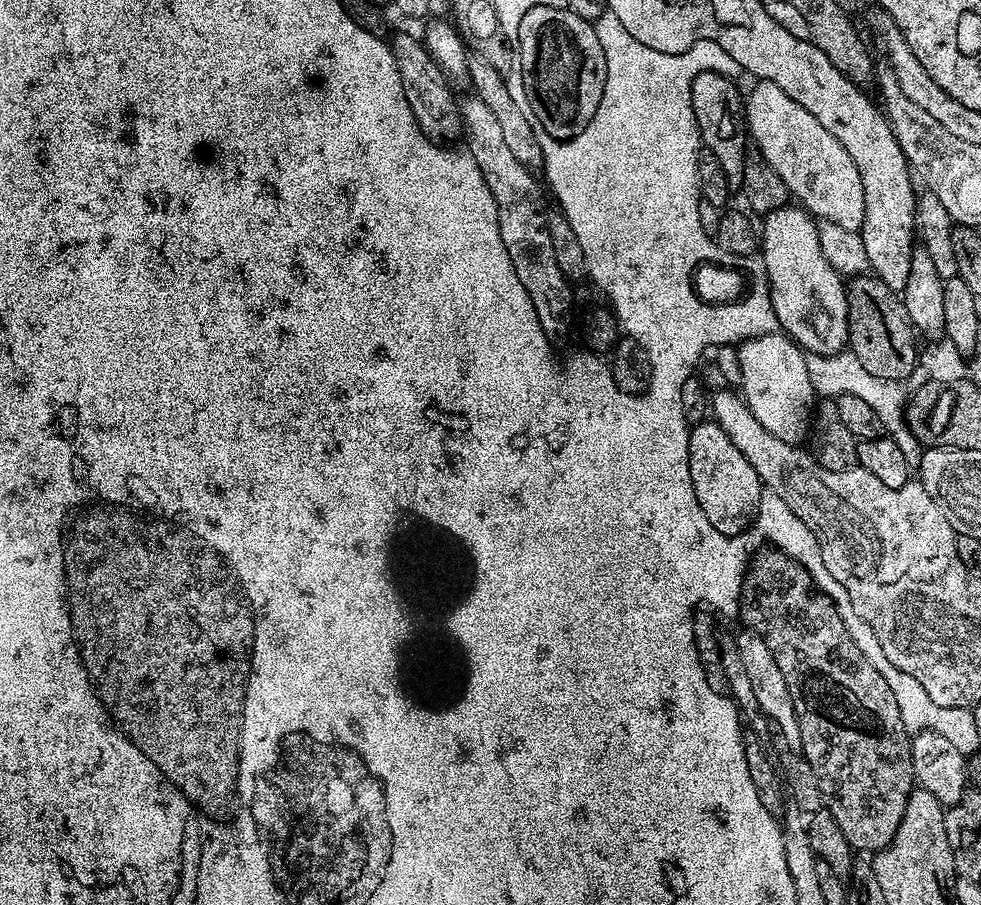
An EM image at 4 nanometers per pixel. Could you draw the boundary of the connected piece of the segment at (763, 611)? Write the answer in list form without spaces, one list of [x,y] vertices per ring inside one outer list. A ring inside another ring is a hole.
[[[764,546],[751,557],[738,597],[738,616],[744,619],[745,629],[758,633],[770,646],[770,654],[774,654],[774,662],[786,678],[798,718],[799,751],[818,778],[824,808],[842,826],[842,834],[857,853],[881,852],[894,838],[906,812],[908,795],[914,791],[910,730],[898,714],[894,690],[858,650],[831,598],[813,585],[812,575],[797,560],[779,548]]]

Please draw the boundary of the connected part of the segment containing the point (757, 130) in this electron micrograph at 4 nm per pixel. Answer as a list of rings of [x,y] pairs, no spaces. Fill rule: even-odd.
[[[762,80],[753,83],[752,93],[746,96],[746,132],[750,137],[751,143],[758,146],[760,156],[774,170],[774,174],[778,174],[778,178],[782,178],[782,182],[786,182],[789,193],[793,197],[796,196],[801,205],[807,211],[811,212],[813,217],[819,218],[821,221],[829,220],[834,222],[834,226],[842,226],[842,230],[850,230],[851,232],[859,232],[864,215],[866,214],[866,198],[862,194],[862,178],[858,174],[858,166],[854,166],[854,158],[850,158],[850,154],[846,154],[846,150],[842,146],[842,142],[838,142],[838,138],[834,138],[830,134],[830,130],[826,130],[826,126],[822,126],[822,122],[818,122],[818,118],[814,118],[814,114],[810,114],[810,110],[802,110],[802,106],[798,106],[798,102],[794,102],[794,98],[790,98],[790,94],[786,94],[786,90],[781,90],[779,86],[774,86],[774,82]]]

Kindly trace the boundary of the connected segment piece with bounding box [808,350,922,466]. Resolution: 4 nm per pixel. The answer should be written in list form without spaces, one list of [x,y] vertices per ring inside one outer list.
[[[841,350],[831,356],[813,355],[808,361],[808,369],[817,397],[835,398],[842,394],[854,394],[854,398],[862,398],[862,402],[867,402],[873,408],[874,414],[882,418],[885,433],[892,437],[898,450],[902,450],[908,465],[919,465],[922,445],[917,436],[908,429],[906,405],[910,392],[909,389],[904,389],[905,385],[901,381],[874,378],[874,374],[866,374],[862,362],[858,362],[858,358],[848,350]]]

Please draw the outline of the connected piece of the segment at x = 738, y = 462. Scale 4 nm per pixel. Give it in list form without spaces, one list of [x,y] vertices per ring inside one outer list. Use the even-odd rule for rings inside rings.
[[[703,422],[690,428],[688,453],[690,482],[694,482],[694,494],[698,498],[698,506],[702,506],[702,514],[706,514],[706,522],[727,536],[741,535],[755,521],[762,503],[762,485],[754,466],[750,466],[746,454],[742,454],[742,450],[730,442],[730,434],[726,434],[726,430],[722,430],[722,426],[715,422]]]

